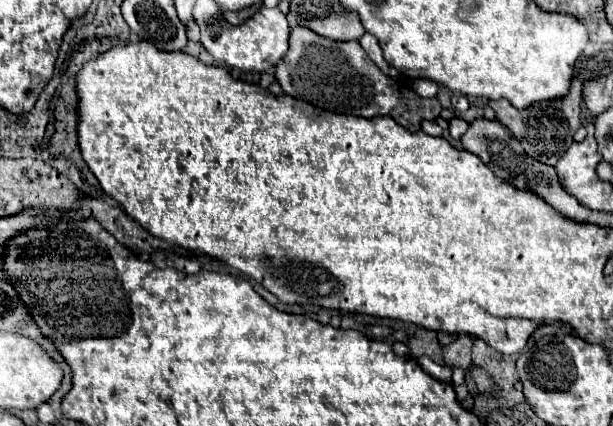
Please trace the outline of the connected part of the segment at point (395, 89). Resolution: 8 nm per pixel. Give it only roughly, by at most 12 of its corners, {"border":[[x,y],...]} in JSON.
{"border":[[295,26],[275,72],[323,112],[391,116],[409,132],[437,120],[357,40]]}

